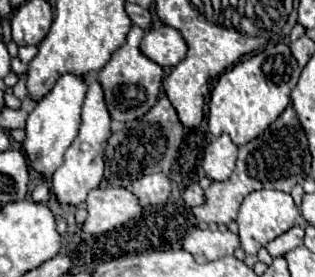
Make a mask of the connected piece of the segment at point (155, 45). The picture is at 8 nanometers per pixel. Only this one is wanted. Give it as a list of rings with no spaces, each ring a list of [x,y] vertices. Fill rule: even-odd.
[[[160,25],[160,27],[152,27],[150,31],[146,31],[140,51],[162,67],[174,67],[186,57],[188,45],[184,37],[180,35],[180,31],[168,25]]]

